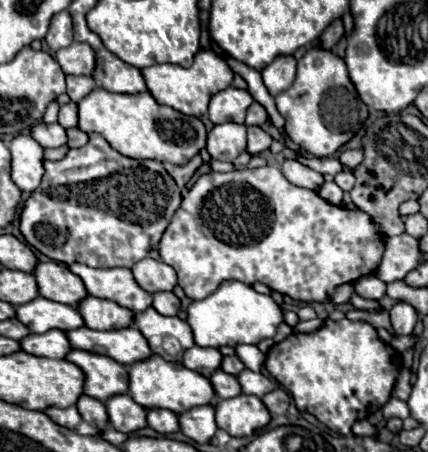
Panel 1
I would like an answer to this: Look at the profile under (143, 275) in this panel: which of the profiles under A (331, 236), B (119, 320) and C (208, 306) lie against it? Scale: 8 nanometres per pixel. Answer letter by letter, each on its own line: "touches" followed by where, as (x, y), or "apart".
A: touches (171, 267)
B: apart
C: apart

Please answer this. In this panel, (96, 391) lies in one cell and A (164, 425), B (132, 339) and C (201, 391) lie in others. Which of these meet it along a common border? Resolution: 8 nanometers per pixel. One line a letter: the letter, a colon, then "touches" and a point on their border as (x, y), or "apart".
A: apart
B: touches (100, 354)
C: touches (128, 379)

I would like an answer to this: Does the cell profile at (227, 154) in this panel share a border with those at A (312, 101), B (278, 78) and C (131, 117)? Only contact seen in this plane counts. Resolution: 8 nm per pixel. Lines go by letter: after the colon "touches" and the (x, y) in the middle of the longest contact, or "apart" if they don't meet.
A: apart
B: apart
C: touches (206, 139)

